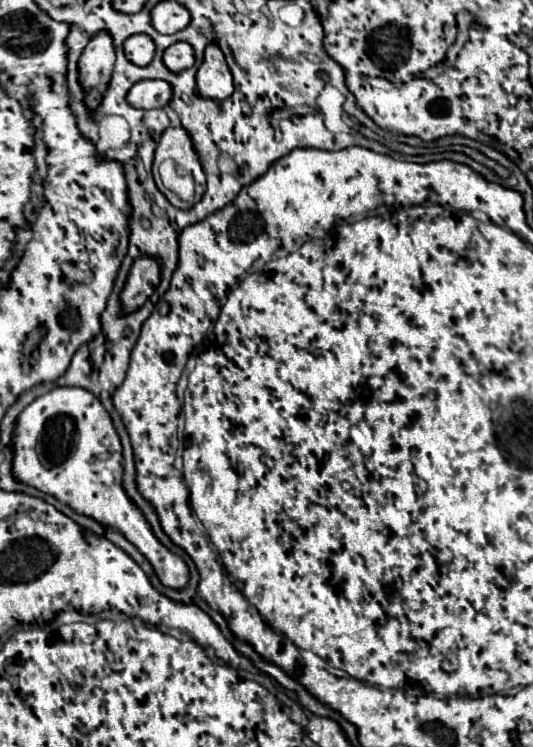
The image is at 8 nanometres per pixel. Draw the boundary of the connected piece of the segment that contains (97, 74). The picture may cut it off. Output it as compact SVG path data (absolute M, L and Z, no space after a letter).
M98 32L84 48L78 60L80 84L84 88L84 104L88 104L92 112L96 112L96 104L100 104L104 98L108 80L112 76L114 60L116 60L116 54L108 32Z

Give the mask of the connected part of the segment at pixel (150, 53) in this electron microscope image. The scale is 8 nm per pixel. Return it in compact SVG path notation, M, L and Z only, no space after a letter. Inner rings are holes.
M134 34L124 42L126 58L136 66L148 66L154 58L154 42L146 34Z

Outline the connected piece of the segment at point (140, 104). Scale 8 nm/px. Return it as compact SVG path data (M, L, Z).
M142 80L128 90L128 104L142 110L162 108L172 98L172 86L164 80Z

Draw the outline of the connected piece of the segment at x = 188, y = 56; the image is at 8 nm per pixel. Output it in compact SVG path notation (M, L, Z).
M176 42L170 48L166 48L162 60L164 60L164 66L170 72L178 74L178 72L188 70L190 66L194 66L194 50L186 42Z

